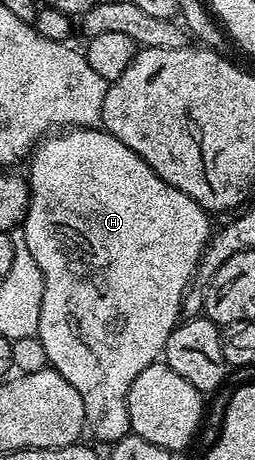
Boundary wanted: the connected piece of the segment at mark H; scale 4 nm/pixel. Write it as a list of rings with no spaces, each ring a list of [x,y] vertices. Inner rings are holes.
[[[66,128],[53,136],[47,136],[34,147],[29,155],[30,174],[28,181],[30,184],[30,203],[26,220],[20,227],[21,237],[26,239],[28,252],[32,252],[32,257],[36,259],[36,264],[40,264],[40,272],[44,276],[44,300],[40,304],[40,324],[36,337],[40,344],[44,344],[46,361],[76,392],[80,392],[80,400],[84,400],[84,416],[86,426],[105,444],[119,442],[121,438],[131,433],[130,421],[128,420],[128,388],[132,388],[132,380],[144,372],[154,362],[163,357],[168,336],[173,332],[174,327],[180,321],[182,314],[182,297],[186,295],[186,288],[190,285],[193,277],[198,272],[198,261],[204,252],[206,242],[212,233],[210,226],[211,215],[192,196],[184,196],[180,188],[172,188],[128,144],[120,144],[116,136],[112,136],[104,128]]]

